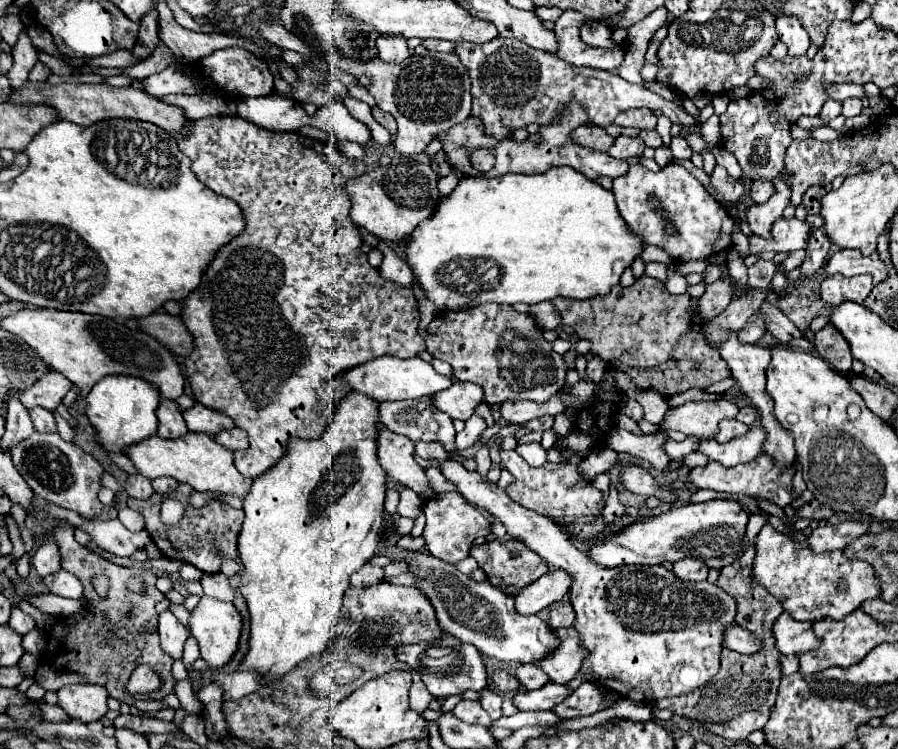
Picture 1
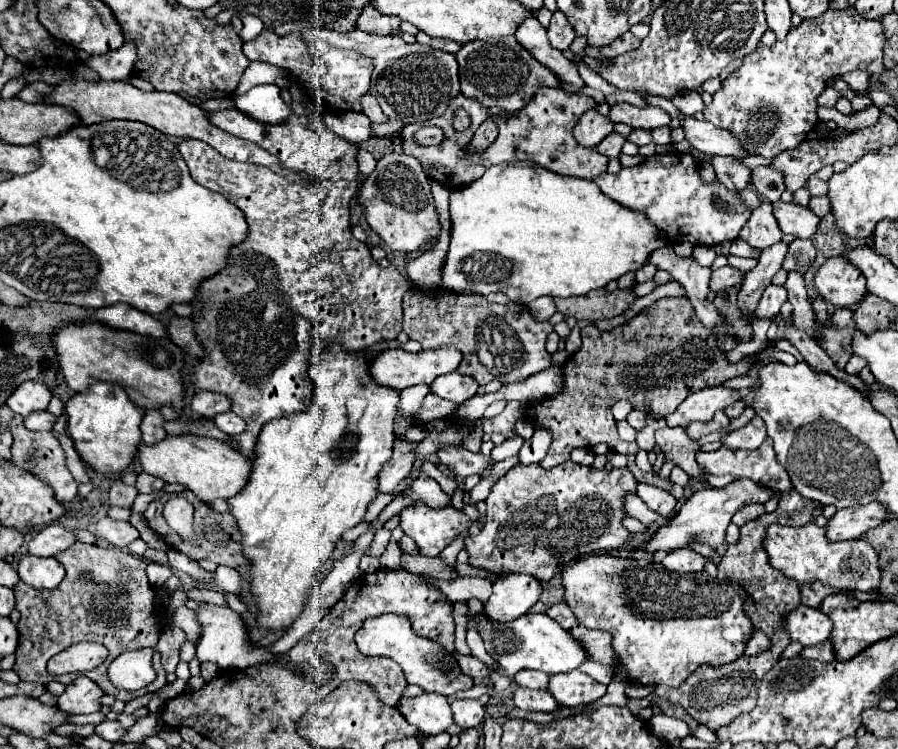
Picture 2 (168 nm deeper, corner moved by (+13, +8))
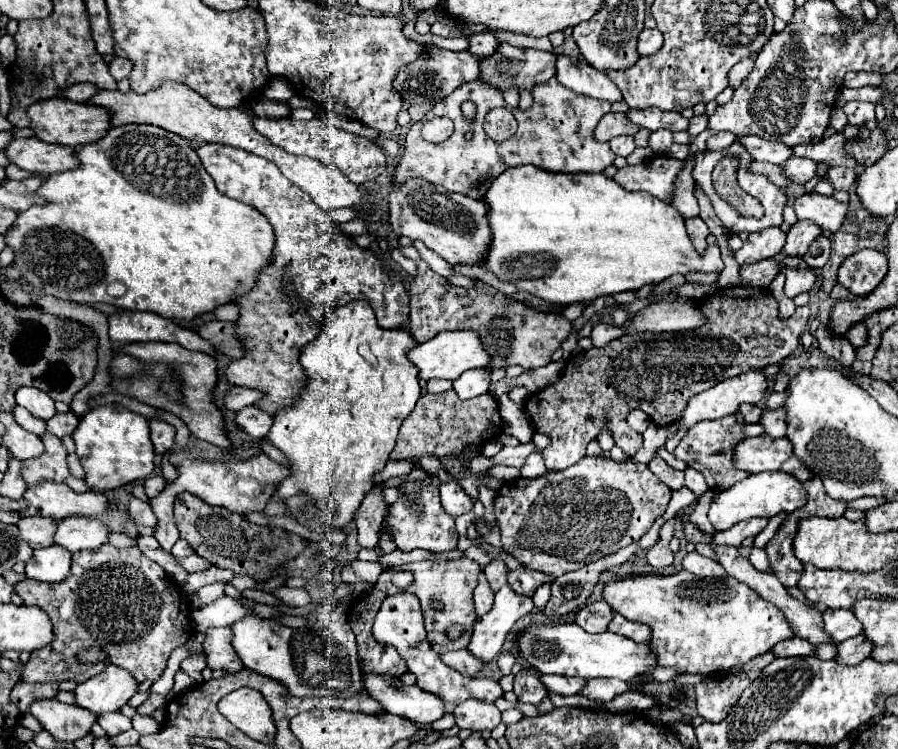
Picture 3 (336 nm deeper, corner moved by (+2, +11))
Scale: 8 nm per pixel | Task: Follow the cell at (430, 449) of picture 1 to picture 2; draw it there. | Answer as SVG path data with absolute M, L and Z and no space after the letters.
M401 436L395 438L395 446L393 446L393 456L387 464L383 464L381 472L377 474L377 492L385 492L385 494L393 494L395 486L409 474L413 460L415 460L415 448L417 444L413 442L405 442Z

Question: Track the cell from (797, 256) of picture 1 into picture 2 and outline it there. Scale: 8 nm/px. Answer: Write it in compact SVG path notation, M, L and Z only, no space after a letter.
M797 238L789 244L789 252L787 252L787 258L783 262L783 268L787 272L795 270L795 272L805 274L807 268L811 266L811 262L815 260L815 254L817 252L815 252L815 246L811 240L799 240Z

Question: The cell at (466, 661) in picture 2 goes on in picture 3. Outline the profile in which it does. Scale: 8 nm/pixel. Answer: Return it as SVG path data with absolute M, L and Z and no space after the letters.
M466 649L454 651L454 653L444 653L442 661L446 665L450 665L452 669L468 675L468 677L476 677L484 669L484 663L478 661L478 659L474 659L474 655L470 655Z

